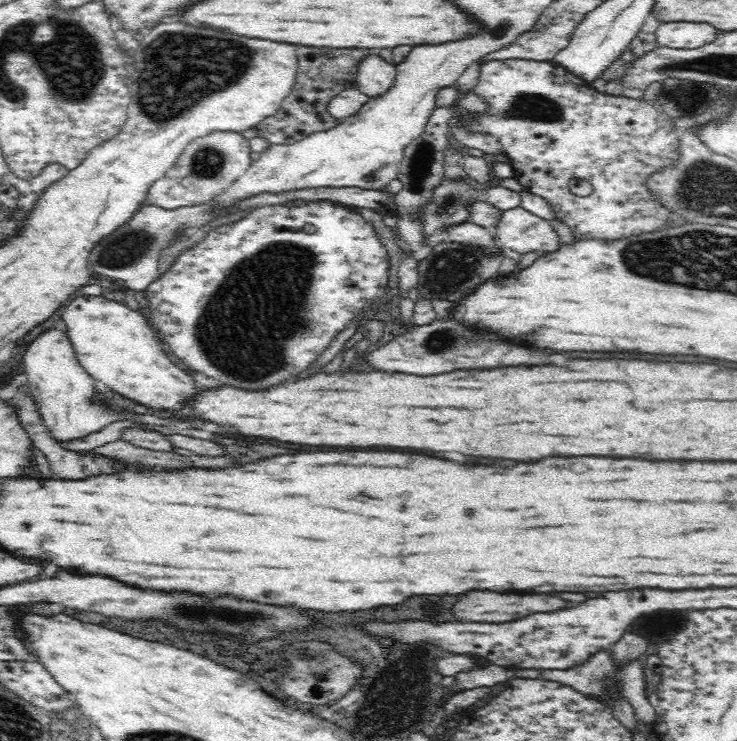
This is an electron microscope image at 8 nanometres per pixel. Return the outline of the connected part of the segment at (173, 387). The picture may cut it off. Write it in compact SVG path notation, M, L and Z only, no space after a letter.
M102 295L68 296L60 306L60 318L80 366L96 382L130 396L143 404L168 408L192 388L192 380L172 363L168 351L148 325L145 315L130 309L130 303L108 300Z

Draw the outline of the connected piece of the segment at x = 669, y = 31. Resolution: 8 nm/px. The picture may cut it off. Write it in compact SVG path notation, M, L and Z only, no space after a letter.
M666 20L656 26L654 41L656 44L672 48L694 48L709 40L718 30L708 24L686 21Z

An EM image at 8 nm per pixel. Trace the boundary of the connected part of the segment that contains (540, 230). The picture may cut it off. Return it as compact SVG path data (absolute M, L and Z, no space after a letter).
M523 207L504 208L498 212L494 226L493 240L497 246L516 252L556 248L560 239L548 221Z

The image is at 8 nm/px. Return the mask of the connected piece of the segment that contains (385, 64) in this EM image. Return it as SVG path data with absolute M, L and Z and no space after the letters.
M364 48L364 54L352 67L354 67L354 86L367 96L381 94L394 78L392 62L382 58L372 48Z

